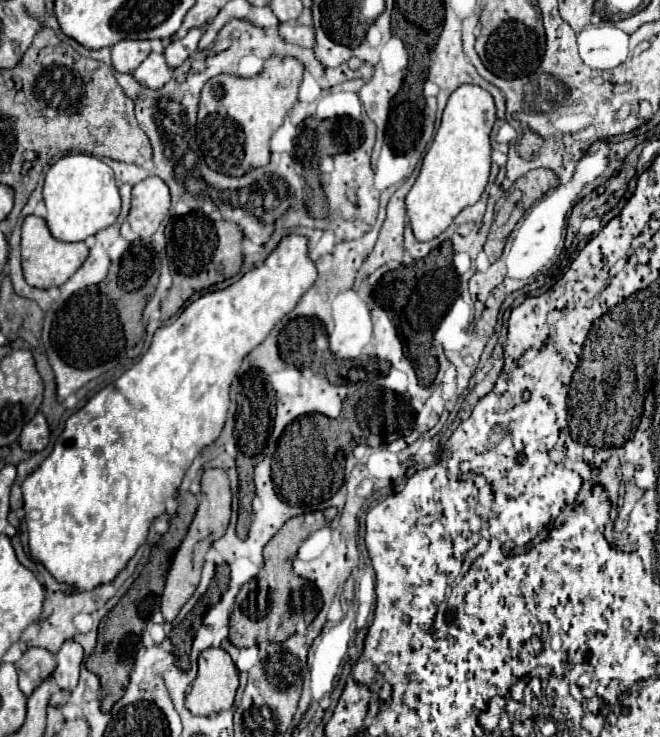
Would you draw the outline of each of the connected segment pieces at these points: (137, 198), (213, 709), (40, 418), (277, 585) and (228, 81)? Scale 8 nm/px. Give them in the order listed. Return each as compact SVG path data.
M148 177L132 187L132 209L120 229L126 239L148 241L170 209L170 191L160 177Z
M206 649L198 659L198 677L186 695L186 707L194 715L210 715L230 709L238 689L238 669L224 649Z
M38 411L30 423L24 425L20 435L20 445L24 451L42 451L48 445L50 429L44 415Z
M322 511L316 513L306 513L306 515L296 515L294 519L288 519L284 527L270 539L270 543L264 549L266 555L266 565L264 565L264 575L268 581L268 595L266 595L266 605L264 609L256 609L258 615L244 615L242 609L234 609L234 615L230 619L232 631L238 635L248 635L248 637L258 637L268 639L272 643L282 643L290 635L296 633L296 623L304 621L310 625L318 611L322 609L322 597L314 583L308 579L302 579L294 573L292 569L292 559L298 553L298 547L306 537L310 537L314 531L326 525L326 517Z
M270 57L264 65L264 71L252 79L236 75L218 75L210 79L202 89L196 125L206 165L230 177L242 177L256 167L268 165L270 137L294 107L302 75L304 65L298 59Z

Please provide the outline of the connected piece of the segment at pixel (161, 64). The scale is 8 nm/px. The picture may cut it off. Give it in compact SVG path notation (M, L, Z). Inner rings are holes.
M150 53L138 67L136 71L132 73L134 79L144 85L144 87L150 87L150 89L160 89L164 87L170 77L172 77L172 69L166 65L166 59L164 55L158 55L158 53Z

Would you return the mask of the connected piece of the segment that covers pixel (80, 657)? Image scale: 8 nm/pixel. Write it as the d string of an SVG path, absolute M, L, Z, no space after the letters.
M66 641L62 649L56 653L56 671L54 671L54 681L66 689L72 691L78 685L78 675L80 675L80 665L84 661L84 649L76 641Z

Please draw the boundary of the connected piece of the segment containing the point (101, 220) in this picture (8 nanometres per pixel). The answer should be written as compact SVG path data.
M86 153L64 155L56 161L46 173L42 195L48 207L46 223L58 241L84 241L110 227L120 215L120 193L114 171L102 159Z

